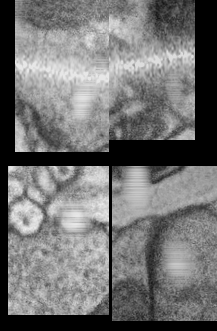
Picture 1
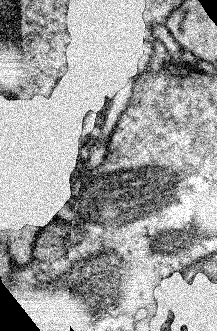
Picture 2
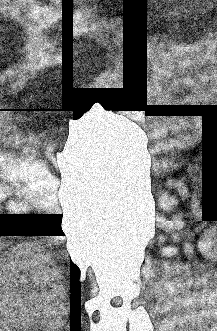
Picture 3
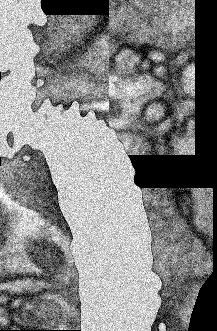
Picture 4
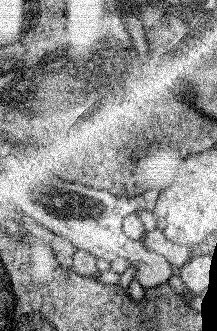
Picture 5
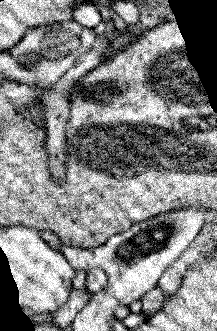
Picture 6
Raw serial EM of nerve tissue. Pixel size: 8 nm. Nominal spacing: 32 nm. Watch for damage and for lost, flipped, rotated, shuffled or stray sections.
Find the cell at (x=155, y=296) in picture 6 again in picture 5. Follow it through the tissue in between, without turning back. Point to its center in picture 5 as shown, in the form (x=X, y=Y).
(x=85, y=263)

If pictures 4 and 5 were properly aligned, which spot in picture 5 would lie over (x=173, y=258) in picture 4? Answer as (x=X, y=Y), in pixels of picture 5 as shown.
(x=181, y=123)

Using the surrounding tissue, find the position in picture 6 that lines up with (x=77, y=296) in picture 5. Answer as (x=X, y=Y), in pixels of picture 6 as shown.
(x=168, y=330)

